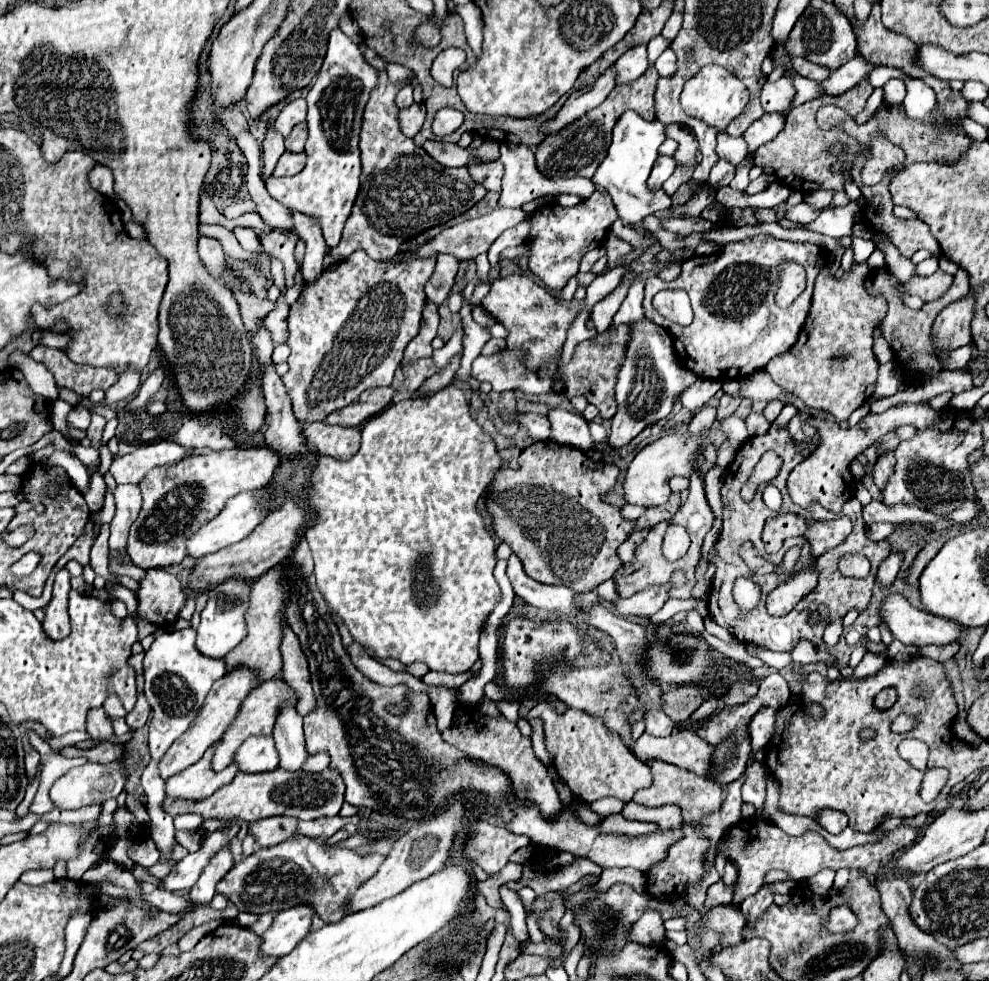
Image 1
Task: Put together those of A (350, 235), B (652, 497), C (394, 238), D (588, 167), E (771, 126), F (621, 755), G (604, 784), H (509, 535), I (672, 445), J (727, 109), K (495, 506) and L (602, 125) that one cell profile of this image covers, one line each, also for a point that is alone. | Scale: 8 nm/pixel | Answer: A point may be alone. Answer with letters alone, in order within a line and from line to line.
A C
B I
D L
E
F G
H K
J

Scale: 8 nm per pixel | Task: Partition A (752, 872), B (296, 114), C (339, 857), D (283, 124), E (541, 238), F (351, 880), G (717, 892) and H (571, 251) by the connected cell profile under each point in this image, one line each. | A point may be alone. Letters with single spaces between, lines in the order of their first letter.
A
B D
C F
E H
G

